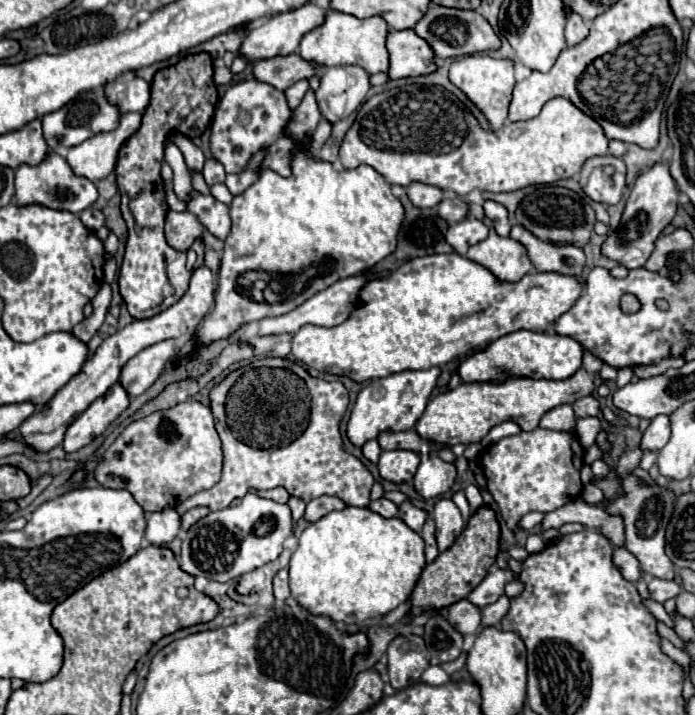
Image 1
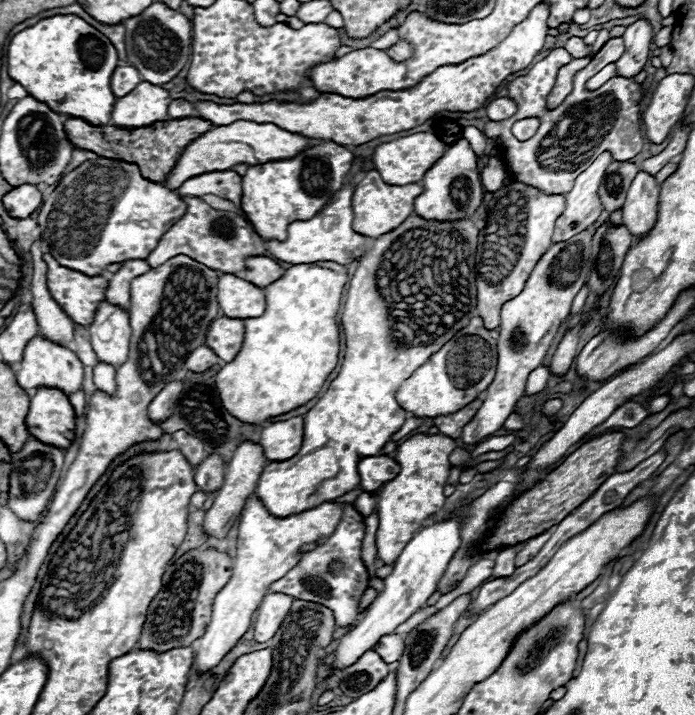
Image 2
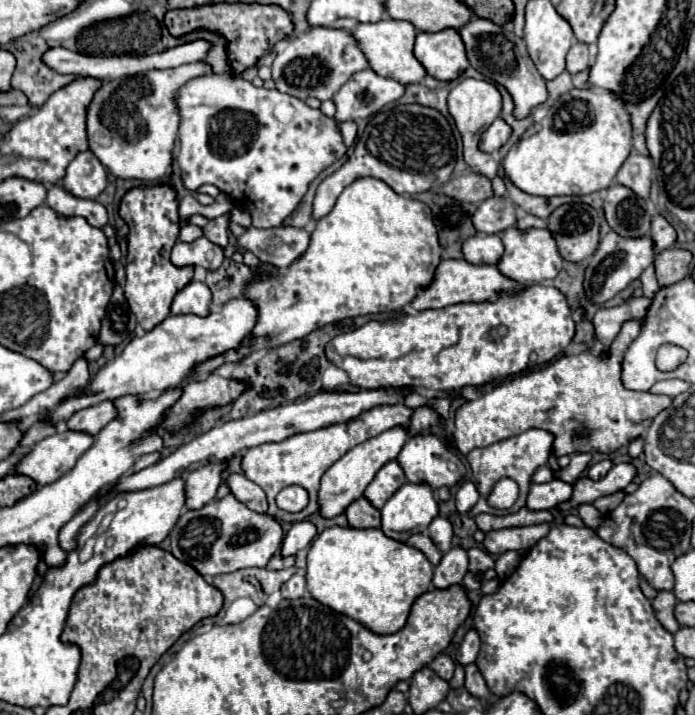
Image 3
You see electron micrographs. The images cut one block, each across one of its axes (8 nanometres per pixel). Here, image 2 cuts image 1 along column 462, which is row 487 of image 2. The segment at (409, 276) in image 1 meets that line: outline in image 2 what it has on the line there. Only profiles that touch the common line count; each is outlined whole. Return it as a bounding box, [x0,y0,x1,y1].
[256,214,478,518]

